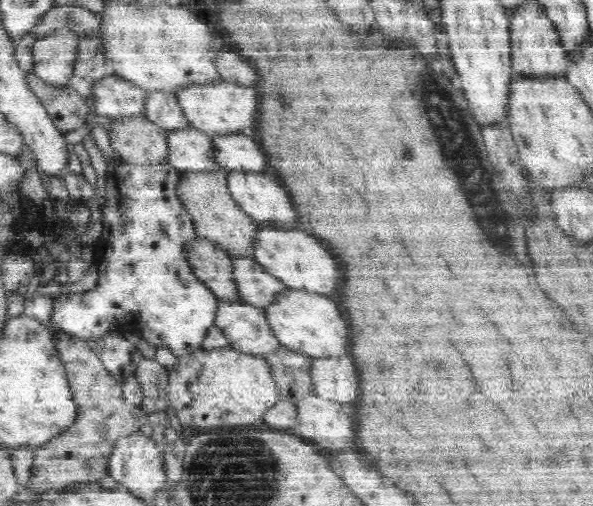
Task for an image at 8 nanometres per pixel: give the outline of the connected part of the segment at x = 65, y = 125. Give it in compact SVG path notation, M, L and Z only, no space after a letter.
M24 71L24 80L62 132L72 132L83 126L89 107L72 83L67 85L46 83L34 71L31 73Z

